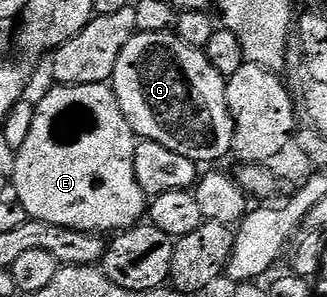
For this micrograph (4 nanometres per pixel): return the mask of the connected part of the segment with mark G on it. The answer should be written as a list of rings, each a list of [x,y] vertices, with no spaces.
[[[164,31],[133,34],[131,41],[123,45],[119,61],[115,61],[111,86],[119,101],[119,109],[138,140],[155,141],[171,149],[171,153],[179,153],[179,157],[187,157],[198,165],[217,165],[233,150],[233,118],[227,105],[226,82],[226,76],[211,65],[202,48],[187,45],[176,33]]]

